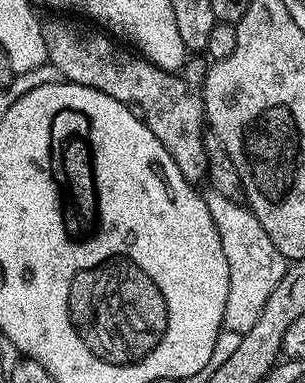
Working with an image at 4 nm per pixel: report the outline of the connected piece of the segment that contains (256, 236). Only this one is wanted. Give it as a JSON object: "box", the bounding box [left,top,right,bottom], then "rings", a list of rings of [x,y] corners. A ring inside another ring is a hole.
{"box":[205,191,289,332],"rings":[[[212,191],[206,193],[205,199],[213,226],[217,226],[221,238],[221,250],[225,250],[225,262],[229,262],[229,298],[225,298],[223,327],[229,331],[248,332],[257,326],[257,318],[261,318],[261,310],[265,302],[269,302],[269,294],[277,290],[277,282],[286,274],[289,262],[281,250],[269,242],[269,234],[265,234],[261,222],[257,222],[246,203]]]}

